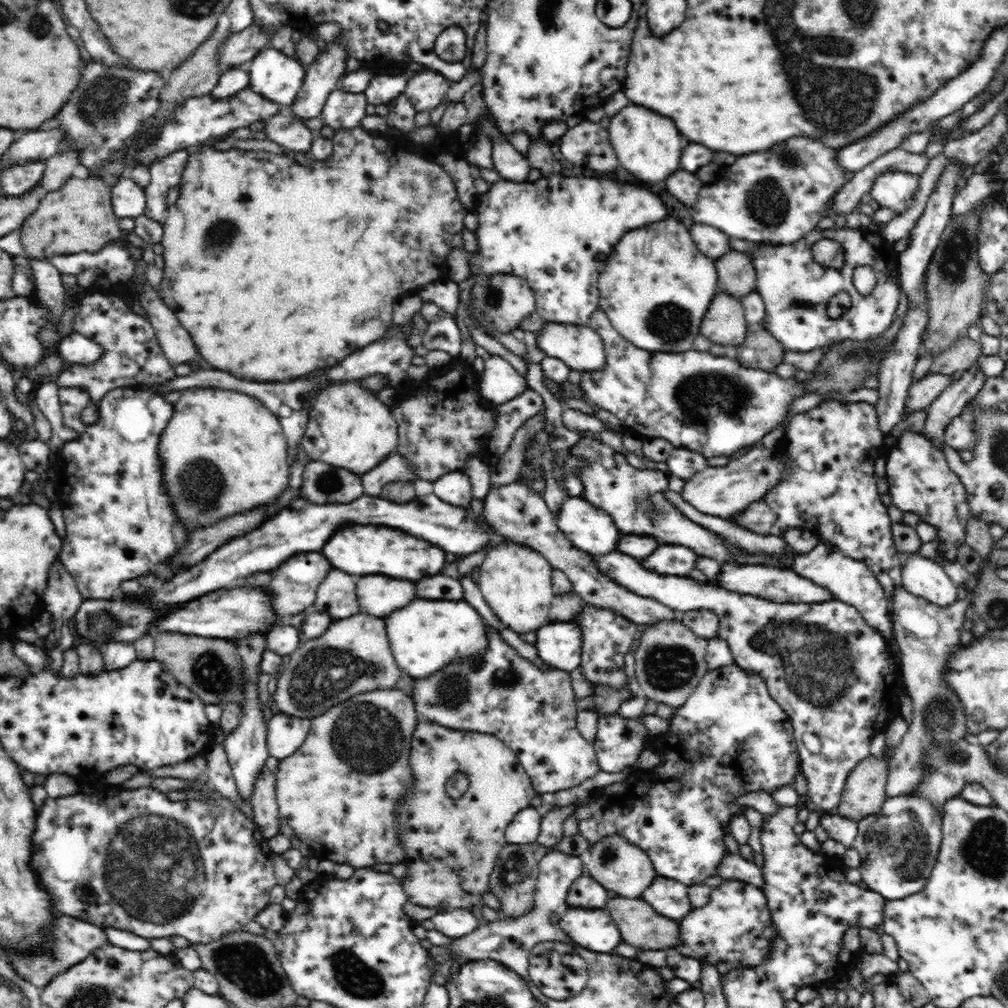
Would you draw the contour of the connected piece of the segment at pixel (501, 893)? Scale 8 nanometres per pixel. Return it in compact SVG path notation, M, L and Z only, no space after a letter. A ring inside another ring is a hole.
M536 842L532 844L508 843L497 856L496 864L490 876L492 893L498 897L503 918L518 919L526 912L535 909L535 886L539 876L539 862L546 854L546 847Z

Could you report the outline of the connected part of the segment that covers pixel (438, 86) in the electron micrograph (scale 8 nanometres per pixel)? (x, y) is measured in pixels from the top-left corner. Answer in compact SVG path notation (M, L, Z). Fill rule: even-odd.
M425 68L407 80L403 94L410 99L417 112L430 111L442 102L450 85L450 80L448 81L442 73Z

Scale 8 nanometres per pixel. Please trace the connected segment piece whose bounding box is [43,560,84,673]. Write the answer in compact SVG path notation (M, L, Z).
M55 560L51 571L48 572L47 587L43 590L45 610L52 614L54 620L54 634L57 638L57 647L49 647L48 655L51 658L50 667L53 672L61 672L63 651L73 648L74 636L68 628L68 620L76 614L76 609L84 600L77 587L76 579L65 570L60 560Z

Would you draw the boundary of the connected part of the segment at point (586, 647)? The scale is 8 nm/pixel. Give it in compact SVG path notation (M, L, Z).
M586 605L574 621L580 624L580 631L583 634L580 666L584 670L586 678L596 684L624 688L624 682L626 682L624 654L630 650L630 646L638 634L639 626L628 621L626 617L616 615L608 608L594 607L594 605Z

